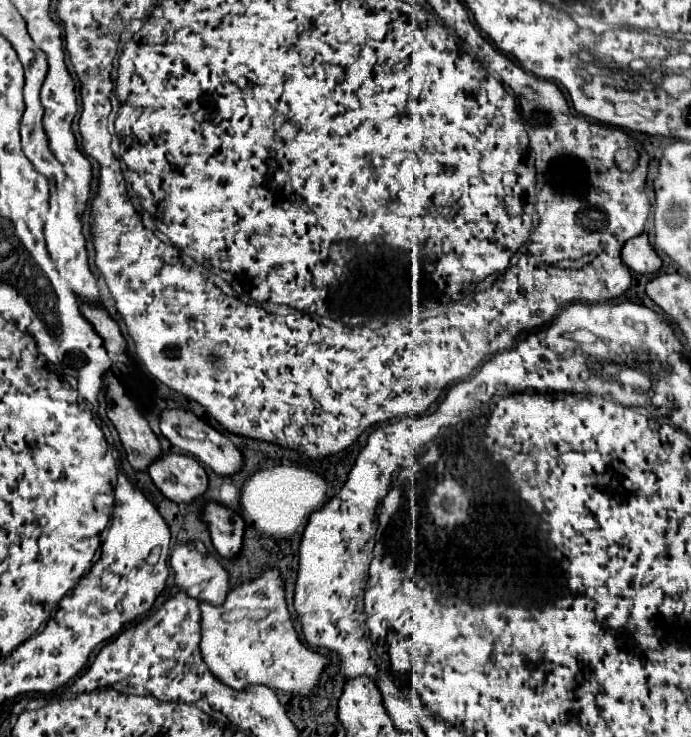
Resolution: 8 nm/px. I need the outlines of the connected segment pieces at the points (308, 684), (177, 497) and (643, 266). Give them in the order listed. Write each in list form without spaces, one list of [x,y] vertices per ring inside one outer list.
[[[265,570],[253,582],[243,582],[239,588],[233,588],[227,594],[223,606],[211,606],[201,602],[201,654],[205,664],[211,668],[215,678],[225,682],[231,688],[245,688],[249,684],[265,684],[269,688],[293,694],[309,694],[323,672],[327,658],[305,648],[297,632],[293,630],[293,622],[283,596],[283,580],[277,570]]]
[[[163,454],[149,466],[155,486],[175,504],[191,504],[203,500],[209,480],[203,466],[193,456]]]
[[[647,234],[631,238],[623,246],[621,256],[623,256],[623,264],[635,274],[657,274],[661,268],[661,258],[651,248]]]

